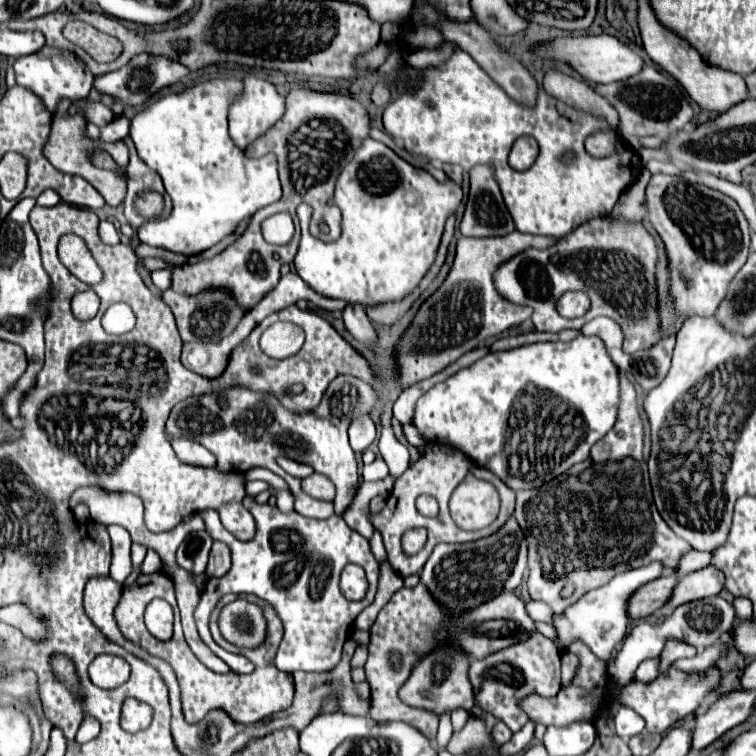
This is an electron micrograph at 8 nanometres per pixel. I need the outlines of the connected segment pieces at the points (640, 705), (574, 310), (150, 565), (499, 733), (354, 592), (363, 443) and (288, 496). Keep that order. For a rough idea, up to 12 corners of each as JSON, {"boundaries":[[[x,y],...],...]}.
{"boundaries":[[[667,670],[631,680],[619,702],[665,734],[719,688],[721,670],[703,676]],[[566,292],[556,308],[565,318],[577,318],[589,310],[583,292]],[[147,550],[141,564],[143,574],[161,570],[161,558],[157,552]],[[503,722],[495,724],[493,740],[509,742],[513,732]],[[349,564],[341,574],[341,590],[351,600],[367,592],[361,566]],[[371,418],[349,426],[351,448],[359,454],[375,440]],[[269,490],[277,496],[277,508],[291,512],[295,500],[287,490]]]}

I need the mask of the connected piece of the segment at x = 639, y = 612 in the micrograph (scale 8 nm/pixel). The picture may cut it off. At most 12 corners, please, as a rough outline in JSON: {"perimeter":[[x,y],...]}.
{"perimeter":[[677,574],[643,584],[629,598],[627,616],[647,618],[671,596]]}

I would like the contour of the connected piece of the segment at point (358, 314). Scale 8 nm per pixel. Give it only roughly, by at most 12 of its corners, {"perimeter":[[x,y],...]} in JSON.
{"perimeter":[[361,304],[343,308],[347,330],[361,342],[373,342],[375,330]]}

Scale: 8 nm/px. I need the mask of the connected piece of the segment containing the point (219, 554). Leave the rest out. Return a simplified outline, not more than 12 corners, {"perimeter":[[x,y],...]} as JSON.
{"perimeter":[[213,542],[205,574],[221,578],[231,568],[229,548]]}

